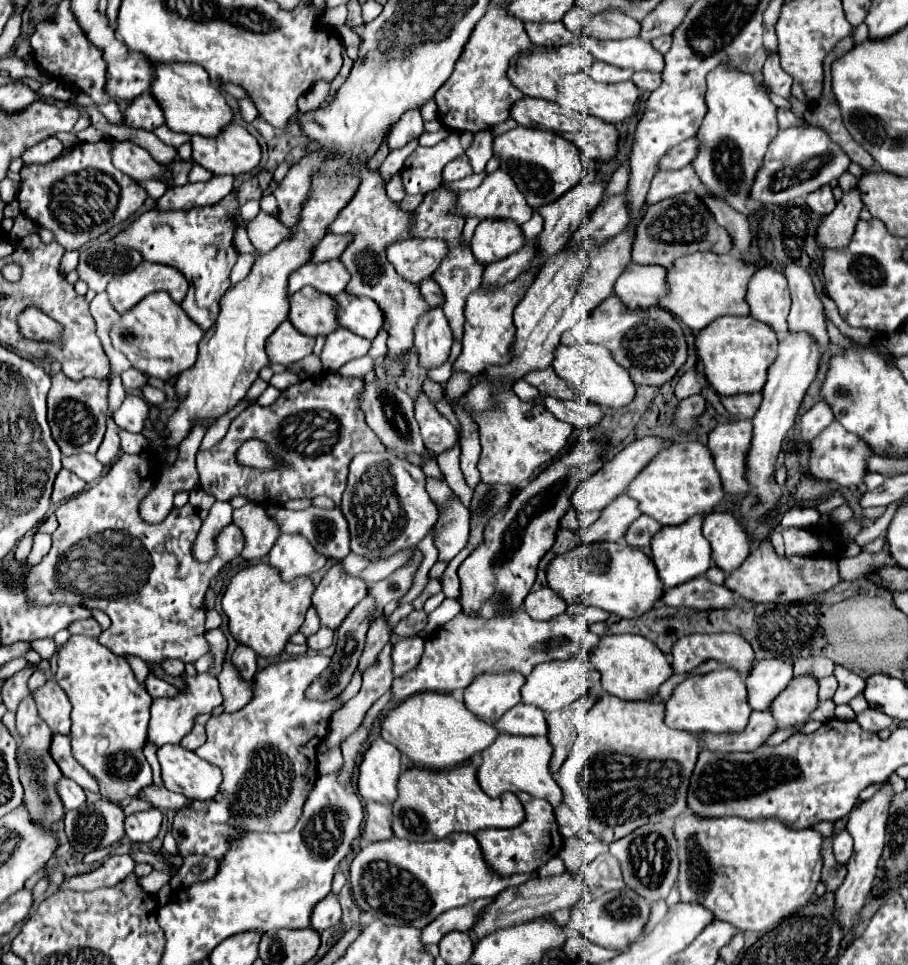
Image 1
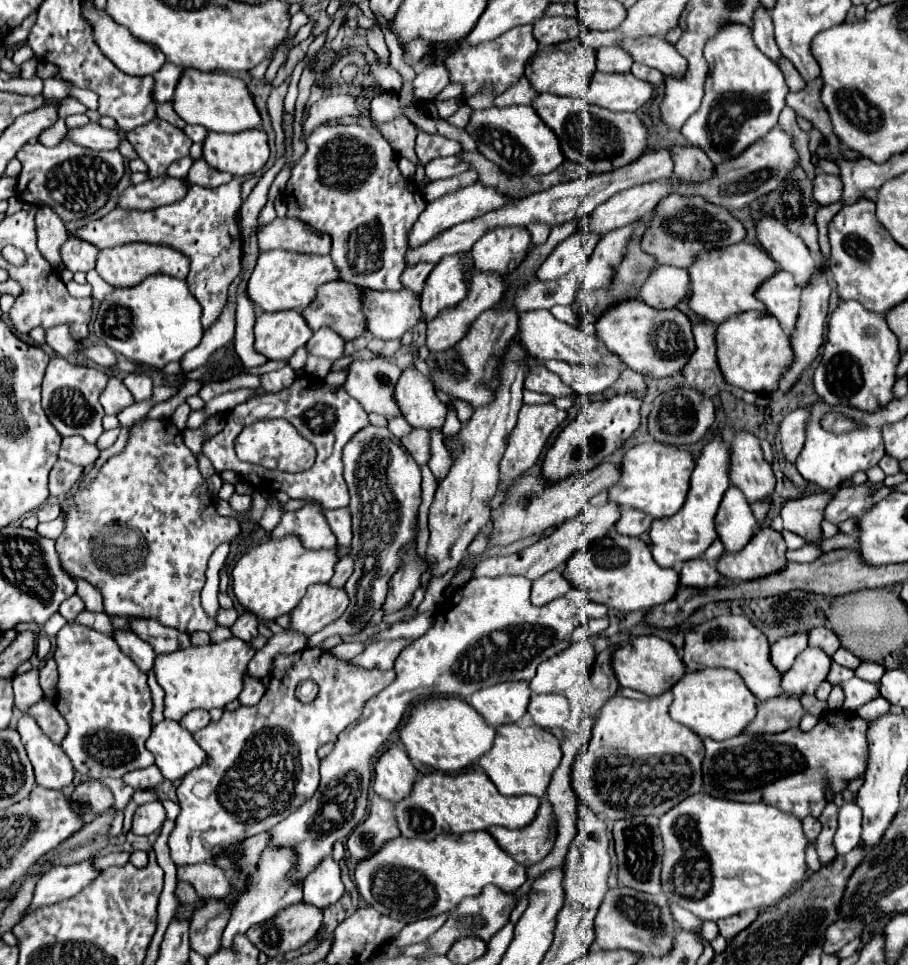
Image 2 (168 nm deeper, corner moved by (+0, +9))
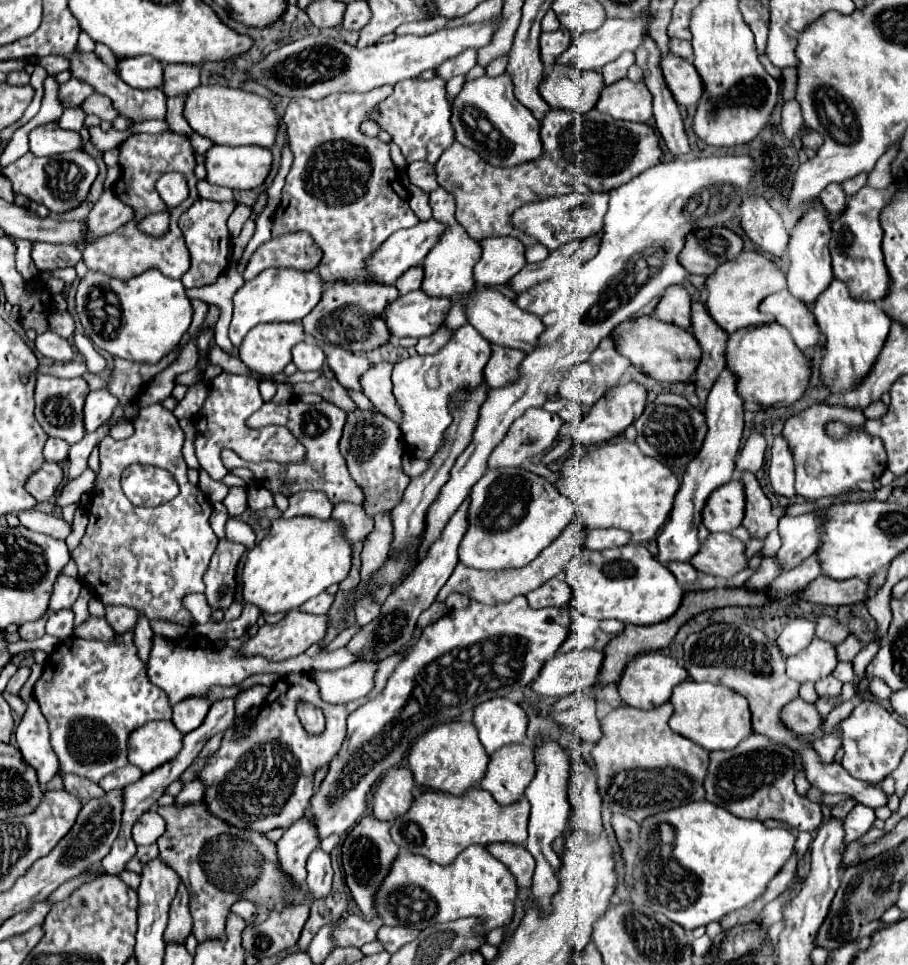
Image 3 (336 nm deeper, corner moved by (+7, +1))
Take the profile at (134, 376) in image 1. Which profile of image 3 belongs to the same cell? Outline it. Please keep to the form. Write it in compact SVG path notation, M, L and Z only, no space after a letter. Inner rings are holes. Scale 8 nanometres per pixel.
M51 330L39 334L39 336L35 338L35 346L37 346L37 350L39 350L43 356L47 356L47 358L51 358L51 360L69 362L69 360L75 356L73 346L67 344L65 338L57 336L57 334L51 332Z

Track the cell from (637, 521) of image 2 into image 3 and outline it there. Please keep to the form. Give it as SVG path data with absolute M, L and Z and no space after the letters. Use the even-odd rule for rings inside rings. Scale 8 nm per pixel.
M607 528L607 530L597 530L597 532L585 532L585 540L583 540L583 548L585 550L607 550L607 548L617 548L617 546L625 546L629 542L629 536L625 536L625 532L621 532L619 528Z

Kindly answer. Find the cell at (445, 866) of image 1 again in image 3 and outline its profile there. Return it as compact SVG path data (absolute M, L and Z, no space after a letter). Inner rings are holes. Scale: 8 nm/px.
M469 846L449 868L433 864L425 856L401 852L393 862L385 884L377 894L377 914L387 926L411 926L425 930L427 926L451 922L457 918L477 918L487 930L507 928L515 914L517 884L513 874L493 858L487 848Z

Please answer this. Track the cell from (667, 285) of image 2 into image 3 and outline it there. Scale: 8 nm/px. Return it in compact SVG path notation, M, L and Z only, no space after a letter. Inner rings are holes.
M669 286L657 304L655 318L691 332L691 296L687 290L683 286Z

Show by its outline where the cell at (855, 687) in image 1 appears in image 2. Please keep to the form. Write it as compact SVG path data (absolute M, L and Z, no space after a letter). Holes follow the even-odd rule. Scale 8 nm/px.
M840 648L840 650L832 656L832 660L838 662L838 664L842 664L842 666L846 666L846 668L850 668L850 670L856 670L856 668L860 666L860 660L858 660L852 652L848 652L848 650L844 650L844 648Z

